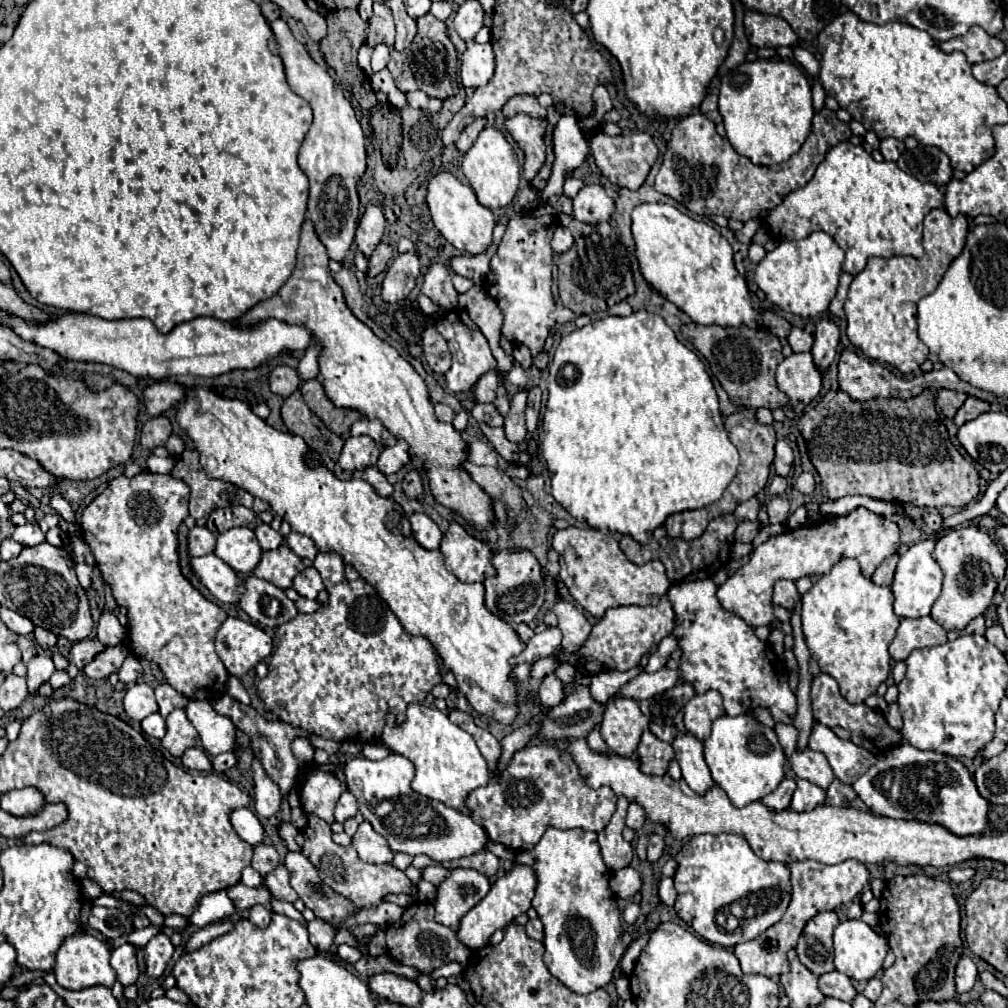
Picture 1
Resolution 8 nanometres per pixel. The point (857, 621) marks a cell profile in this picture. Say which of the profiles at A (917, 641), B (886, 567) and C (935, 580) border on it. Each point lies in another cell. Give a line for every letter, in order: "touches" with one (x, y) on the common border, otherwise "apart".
A: touches (891, 641)
B: touches (878, 583)
C: touches (893, 604)

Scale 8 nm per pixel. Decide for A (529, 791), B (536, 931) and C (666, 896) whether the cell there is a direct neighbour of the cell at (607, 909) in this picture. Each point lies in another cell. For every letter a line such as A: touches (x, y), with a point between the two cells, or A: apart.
A: touches (559, 829)
B: touches (542, 927)
C: apart

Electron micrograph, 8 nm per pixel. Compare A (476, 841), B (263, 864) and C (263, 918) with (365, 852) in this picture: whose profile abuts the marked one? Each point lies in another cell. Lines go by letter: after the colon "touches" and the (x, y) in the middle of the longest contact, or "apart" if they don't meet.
A: touches (380, 834)
B: apart
C: apart

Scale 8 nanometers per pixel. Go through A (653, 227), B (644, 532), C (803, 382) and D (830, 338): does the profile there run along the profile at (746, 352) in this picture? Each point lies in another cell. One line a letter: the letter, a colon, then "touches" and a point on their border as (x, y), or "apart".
A: touches (724, 327)
B: touches (705, 364)
C: touches (777, 384)
D: apart

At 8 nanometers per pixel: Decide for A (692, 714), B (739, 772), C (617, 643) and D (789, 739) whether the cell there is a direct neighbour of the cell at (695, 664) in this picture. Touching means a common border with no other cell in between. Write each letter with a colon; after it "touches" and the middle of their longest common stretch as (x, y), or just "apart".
A: touches (718, 692)
B: touches (735, 715)
C: touches (674, 612)
D: touches (783, 722)

